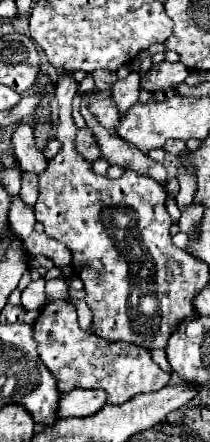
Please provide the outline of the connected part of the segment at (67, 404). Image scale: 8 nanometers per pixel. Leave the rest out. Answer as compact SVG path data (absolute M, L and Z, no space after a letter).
M71 390L61 394L57 418L69 418L69 416L91 416L99 412L105 406L105 392L97 390Z

